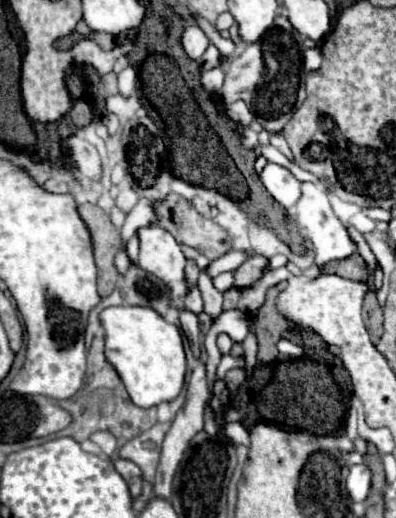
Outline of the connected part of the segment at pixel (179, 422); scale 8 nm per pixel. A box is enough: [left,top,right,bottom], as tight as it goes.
[153,373,209,499]

